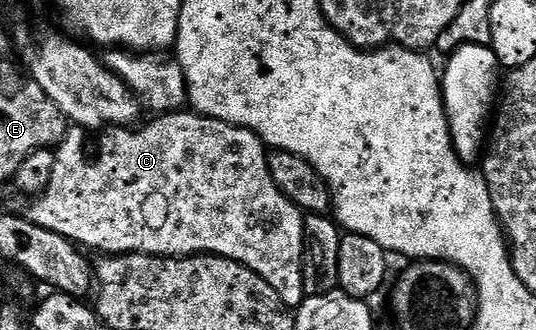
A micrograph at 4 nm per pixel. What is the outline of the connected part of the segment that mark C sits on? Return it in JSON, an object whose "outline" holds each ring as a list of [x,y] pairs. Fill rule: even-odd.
{"outline":[[[182,109],[176,113],[165,113],[157,119],[154,123],[149,123],[146,127],[138,126],[134,129],[132,126],[128,127],[114,127],[112,129],[105,129],[100,132],[101,135],[97,139],[97,148],[89,147],[89,143],[85,140],[85,135],[87,135],[86,128],[78,127],[76,125],[70,126],[69,132],[65,135],[64,141],[61,146],[56,148],[55,154],[57,160],[55,161],[55,173],[51,173],[51,181],[45,186],[44,191],[40,195],[36,196],[32,200],[33,203],[29,207],[29,212],[27,212],[27,218],[30,222],[35,225],[39,225],[43,229],[51,229],[51,233],[59,233],[65,239],[70,239],[72,243],[80,245],[82,248],[88,249],[90,252],[101,251],[102,256],[106,255],[162,255],[168,259],[180,259],[186,255],[218,255],[224,259],[230,259],[235,261],[239,265],[243,265],[247,269],[251,269],[255,273],[259,273],[259,277],[263,277],[263,281],[267,281],[267,285],[271,285],[271,289],[275,289],[275,293],[279,293],[281,302],[285,304],[286,307],[290,309],[296,309],[301,306],[302,301],[307,297],[305,293],[305,286],[303,285],[303,269],[301,264],[305,262],[305,215],[303,214],[301,208],[295,206],[289,198],[282,193],[280,189],[275,185],[275,181],[271,181],[271,169],[269,168],[269,157],[267,154],[267,148],[264,143],[262,143],[259,136],[253,131],[249,131],[245,127],[236,127],[230,123],[224,123],[218,119],[209,119],[206,115],[199,115],[194,113],[189,109]]]}

